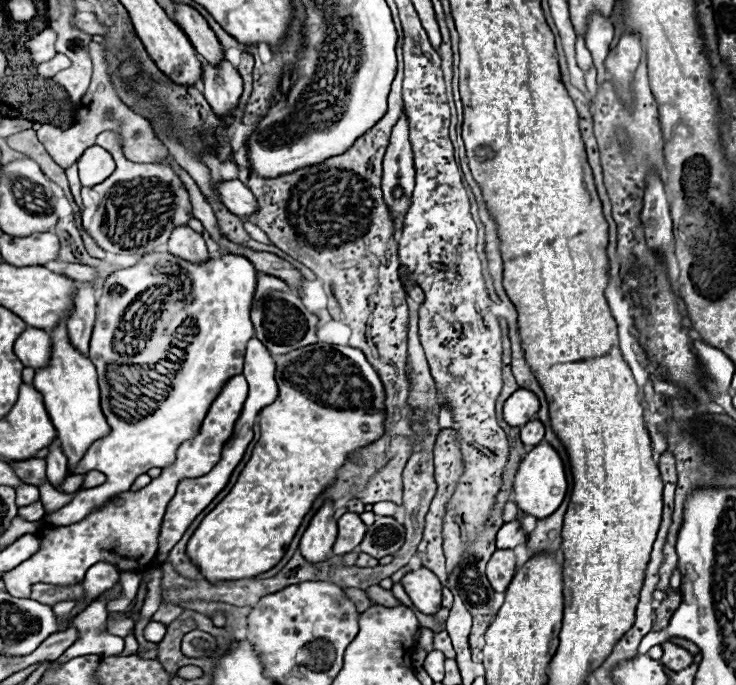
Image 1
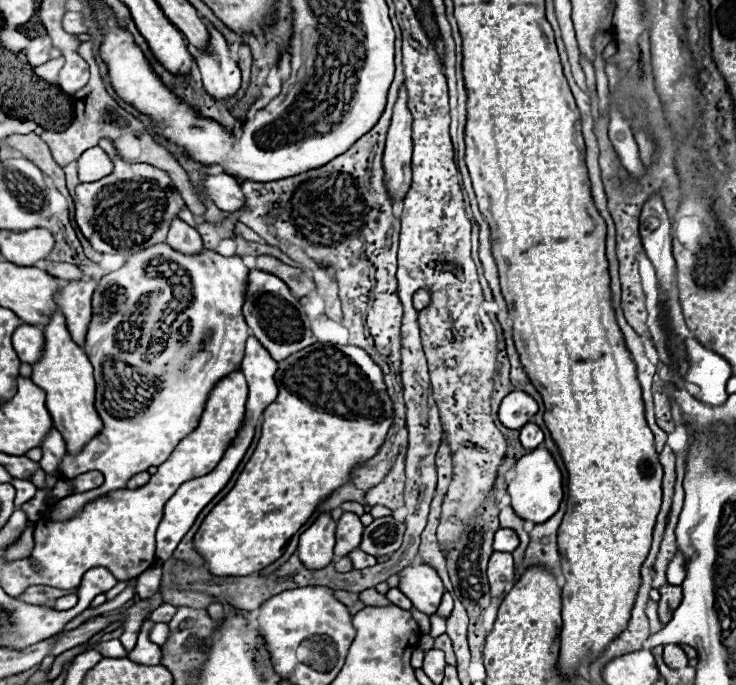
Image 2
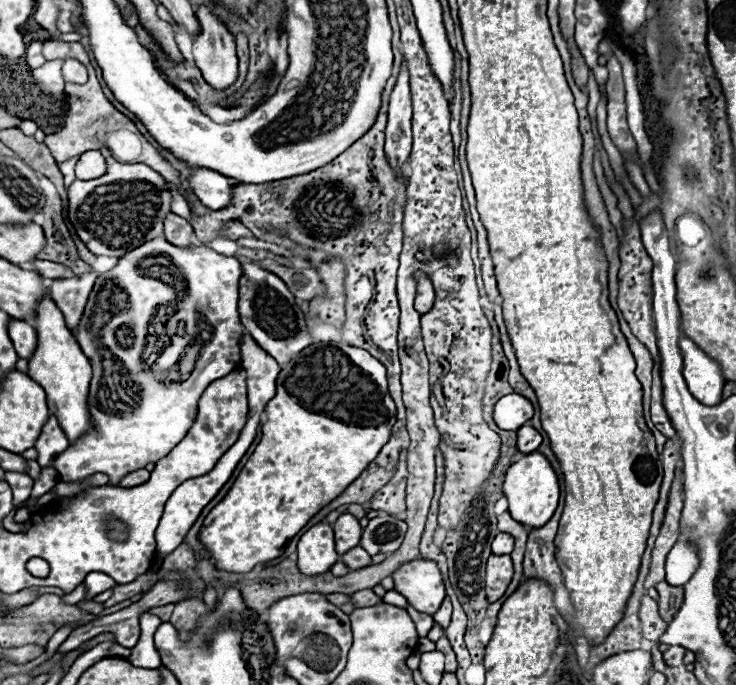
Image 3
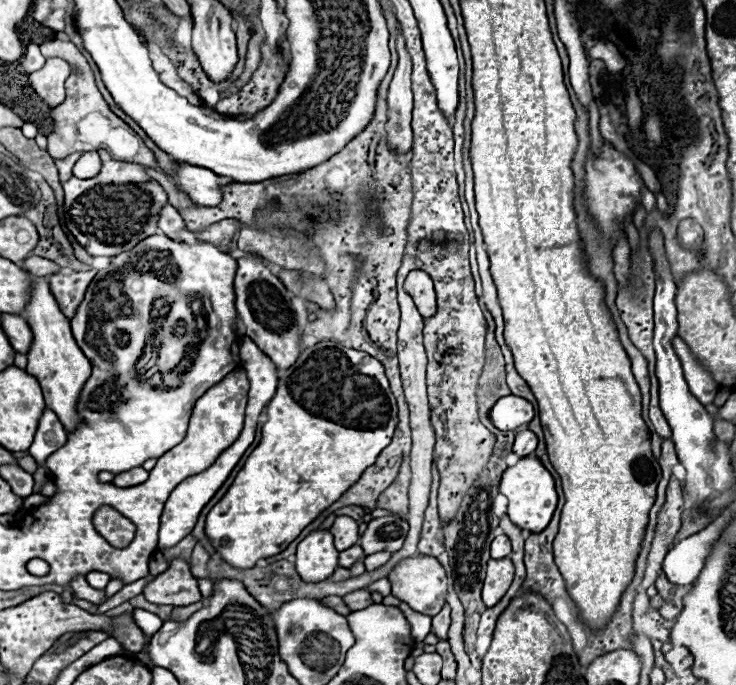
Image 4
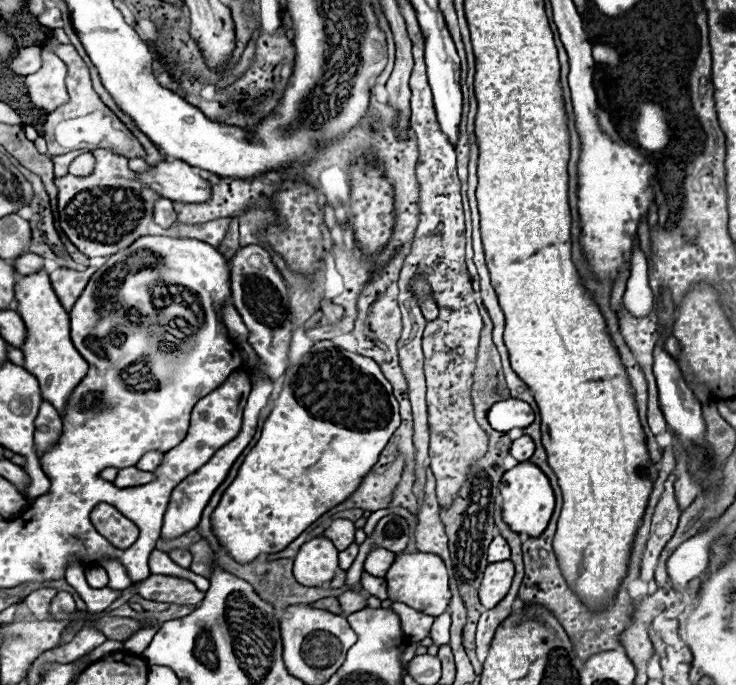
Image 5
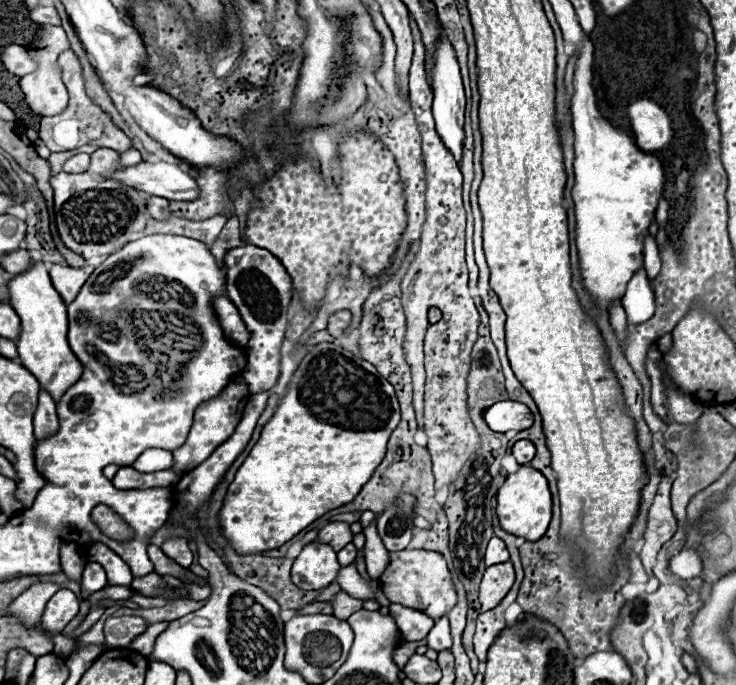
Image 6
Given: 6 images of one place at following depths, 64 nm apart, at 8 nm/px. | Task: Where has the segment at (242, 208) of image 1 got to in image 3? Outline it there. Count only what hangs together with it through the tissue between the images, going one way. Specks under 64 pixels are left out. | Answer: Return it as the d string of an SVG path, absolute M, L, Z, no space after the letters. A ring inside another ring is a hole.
M192 168L188 186L196 194L196 198L212 210L224 208L232 200L232 182L208 168Z

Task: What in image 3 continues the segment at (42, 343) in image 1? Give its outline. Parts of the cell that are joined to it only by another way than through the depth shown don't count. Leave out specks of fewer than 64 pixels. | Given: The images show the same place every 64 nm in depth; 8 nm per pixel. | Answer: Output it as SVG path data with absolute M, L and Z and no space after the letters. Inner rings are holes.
M12 318L8 322L8 334L10 334L10 340L12 340L18 356L20 358L30 358L34 348L36 348L36 342L38 342L36 330L28 322Z

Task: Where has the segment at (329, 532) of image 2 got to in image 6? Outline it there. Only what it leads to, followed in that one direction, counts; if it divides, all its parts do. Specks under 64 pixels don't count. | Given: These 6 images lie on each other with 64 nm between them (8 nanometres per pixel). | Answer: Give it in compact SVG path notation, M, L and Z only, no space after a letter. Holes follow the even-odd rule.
M320 542L302 548L292 566L292 582L304 590L322 590L330 586L340 572L336 552Z

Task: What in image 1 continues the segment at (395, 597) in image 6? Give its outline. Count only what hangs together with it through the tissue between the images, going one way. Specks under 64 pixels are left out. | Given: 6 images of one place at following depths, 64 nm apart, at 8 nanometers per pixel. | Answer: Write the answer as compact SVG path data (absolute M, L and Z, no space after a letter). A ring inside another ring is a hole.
M424 566L418 570L410 570L400 582L416 610L420 610L422 614L436 614L440 610L442 584L432 570Z

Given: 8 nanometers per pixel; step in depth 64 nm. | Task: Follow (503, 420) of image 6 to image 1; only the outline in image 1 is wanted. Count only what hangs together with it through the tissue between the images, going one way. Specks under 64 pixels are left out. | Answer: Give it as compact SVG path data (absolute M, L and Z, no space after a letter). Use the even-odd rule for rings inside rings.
M520 388L504 402L504 420L510 426L524 426L526 422L532 420L538 408L540 408L538 398L532 392Z

